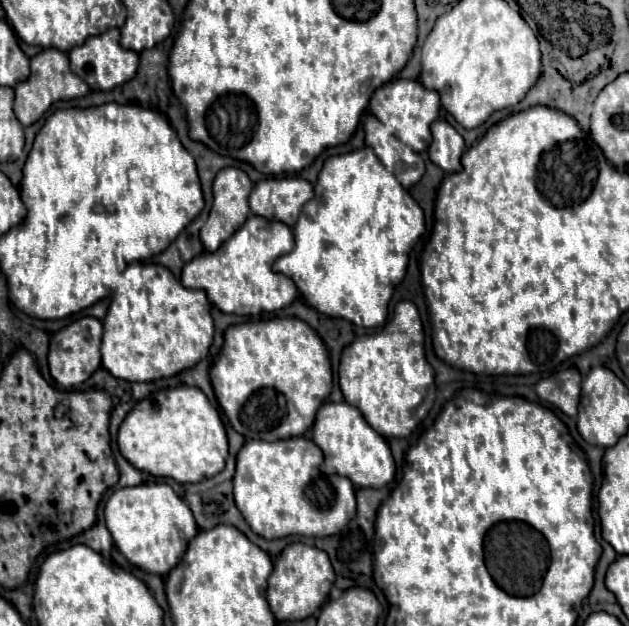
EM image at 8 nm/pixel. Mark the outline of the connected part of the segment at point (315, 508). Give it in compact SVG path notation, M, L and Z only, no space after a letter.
M307 437L275 443L247 441L237 453L233 495L253 533L271 541L289 535L333 537L345 529L355 517L355 487L343 477L325 477L321 465L323 453Z

